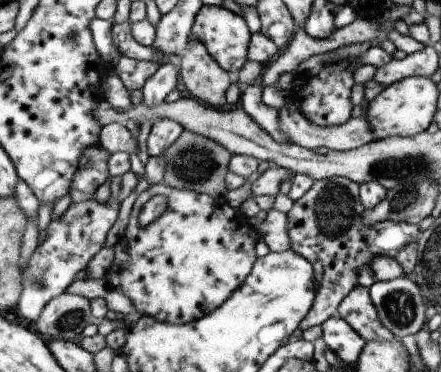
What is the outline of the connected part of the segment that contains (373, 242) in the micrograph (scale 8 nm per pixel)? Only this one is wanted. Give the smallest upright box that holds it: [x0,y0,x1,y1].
[287,176,422,331]

